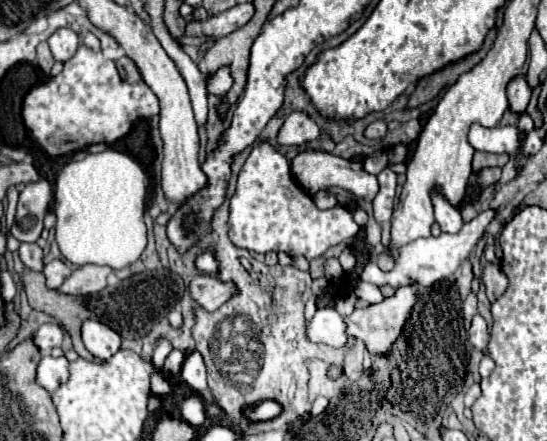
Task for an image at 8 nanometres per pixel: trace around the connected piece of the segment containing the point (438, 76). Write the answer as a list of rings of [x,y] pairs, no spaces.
[[[496,27],[490,29],[490,33],[488,33],[486,39],[484,39],[484,45],[482,45],[476,53],[470,53],[470,55],[466,55],[464,59],[460,59],[460,61],[456,61],[456,63],[450,63],[450,65],[442,67],[440,71],[434,71],[434,73],[422,77],[420,83],[418,83],[418,87],[416,87],[414,93],[410,95],[408,107],[418,107],[420,103],[432,99],[432,97],[438,95],[444,87],[452,85],[462,73],[470,71],[470,69],[472,69],[478,61],[482,61],[482,57],[490,51],[494,39],[496,39]]]

